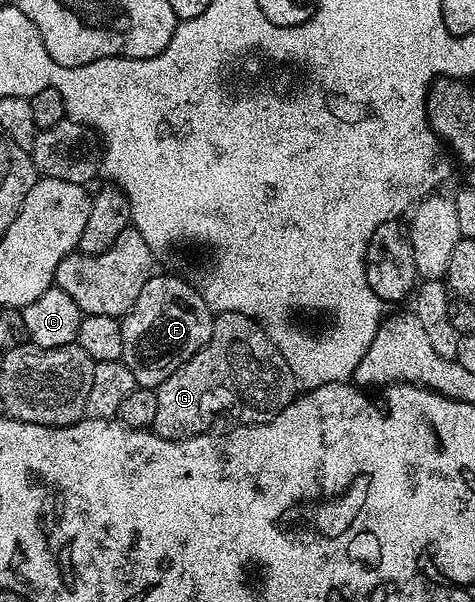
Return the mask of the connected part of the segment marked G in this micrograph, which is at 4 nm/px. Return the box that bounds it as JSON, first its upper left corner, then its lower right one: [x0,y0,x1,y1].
[153,313,297,441]

